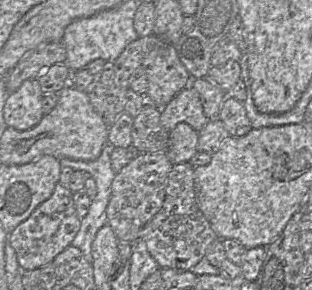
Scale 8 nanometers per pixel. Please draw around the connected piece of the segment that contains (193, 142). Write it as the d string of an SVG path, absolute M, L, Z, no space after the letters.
M179 123L169 133L169 146L166 154L170 162L175 164L188 163L198 152L199 133L186 123Z

